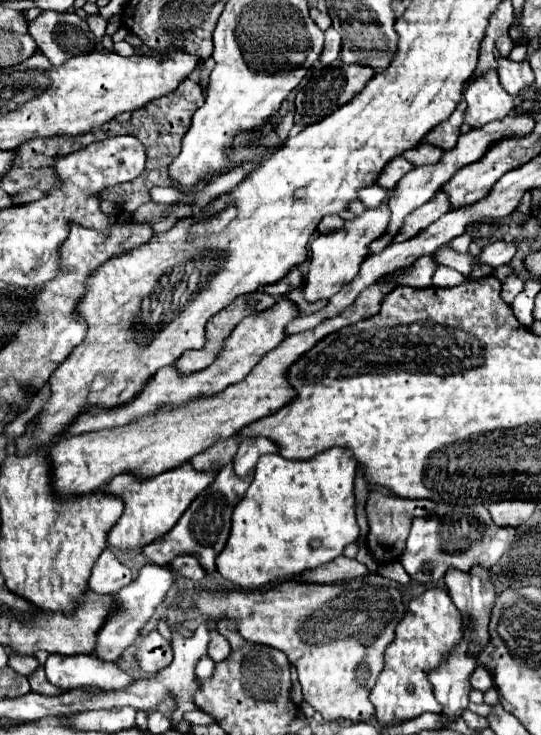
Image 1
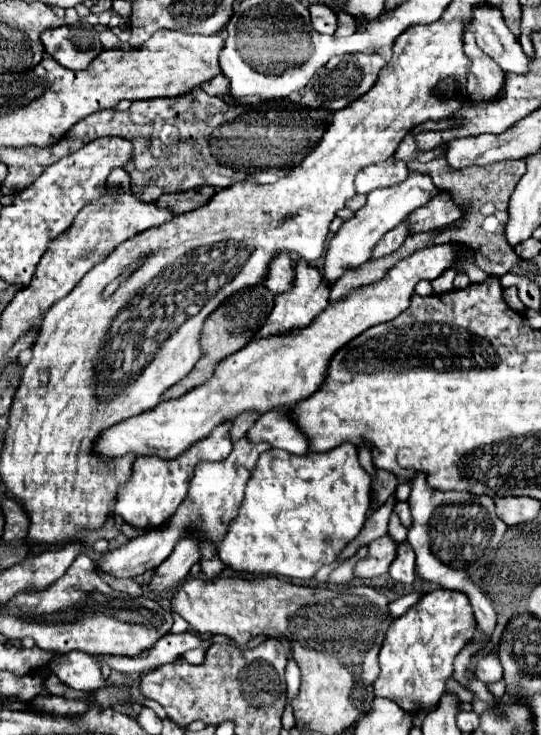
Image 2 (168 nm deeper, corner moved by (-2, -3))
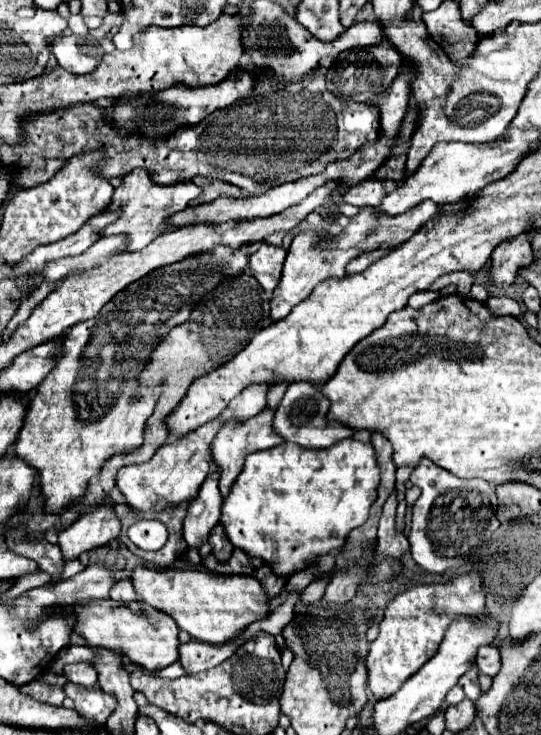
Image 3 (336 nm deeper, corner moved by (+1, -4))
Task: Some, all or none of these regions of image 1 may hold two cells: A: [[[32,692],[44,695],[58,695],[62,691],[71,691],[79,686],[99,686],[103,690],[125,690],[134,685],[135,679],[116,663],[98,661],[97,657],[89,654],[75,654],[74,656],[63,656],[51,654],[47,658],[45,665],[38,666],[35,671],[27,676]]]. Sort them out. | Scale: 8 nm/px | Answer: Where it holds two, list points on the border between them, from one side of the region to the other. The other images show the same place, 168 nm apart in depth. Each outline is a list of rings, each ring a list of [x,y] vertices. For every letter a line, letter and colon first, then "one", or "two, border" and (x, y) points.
A: two, border (44, 666), (43, 671), (46, 678), (62, 690)

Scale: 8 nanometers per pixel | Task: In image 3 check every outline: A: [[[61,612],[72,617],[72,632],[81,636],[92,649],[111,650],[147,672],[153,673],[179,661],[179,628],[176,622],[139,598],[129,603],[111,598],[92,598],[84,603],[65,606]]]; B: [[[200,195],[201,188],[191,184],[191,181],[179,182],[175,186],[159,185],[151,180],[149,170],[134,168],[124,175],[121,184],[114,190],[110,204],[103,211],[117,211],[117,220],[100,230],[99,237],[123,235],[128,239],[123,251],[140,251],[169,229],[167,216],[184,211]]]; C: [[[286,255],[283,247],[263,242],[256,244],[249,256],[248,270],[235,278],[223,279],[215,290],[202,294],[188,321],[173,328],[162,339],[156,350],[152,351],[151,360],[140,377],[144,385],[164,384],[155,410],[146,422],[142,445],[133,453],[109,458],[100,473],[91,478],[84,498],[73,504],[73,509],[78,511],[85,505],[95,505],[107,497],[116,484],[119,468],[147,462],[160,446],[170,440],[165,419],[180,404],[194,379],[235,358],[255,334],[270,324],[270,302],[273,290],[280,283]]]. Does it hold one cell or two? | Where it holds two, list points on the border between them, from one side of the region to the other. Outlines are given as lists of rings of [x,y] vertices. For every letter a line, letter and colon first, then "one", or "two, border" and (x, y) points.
A: one
B: one
C: two, border (248, 269), (252, 276), (266, 290), (272, 291)

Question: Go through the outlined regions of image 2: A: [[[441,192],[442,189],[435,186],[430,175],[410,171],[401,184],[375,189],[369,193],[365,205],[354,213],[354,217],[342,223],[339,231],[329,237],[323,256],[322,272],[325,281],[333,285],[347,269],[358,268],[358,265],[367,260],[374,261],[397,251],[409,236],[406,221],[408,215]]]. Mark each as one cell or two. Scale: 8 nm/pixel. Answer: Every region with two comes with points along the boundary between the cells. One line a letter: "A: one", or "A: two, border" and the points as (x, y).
A: two, border (405, 220), (391, 228), (374, 245), (370, 252), (370, 259)

